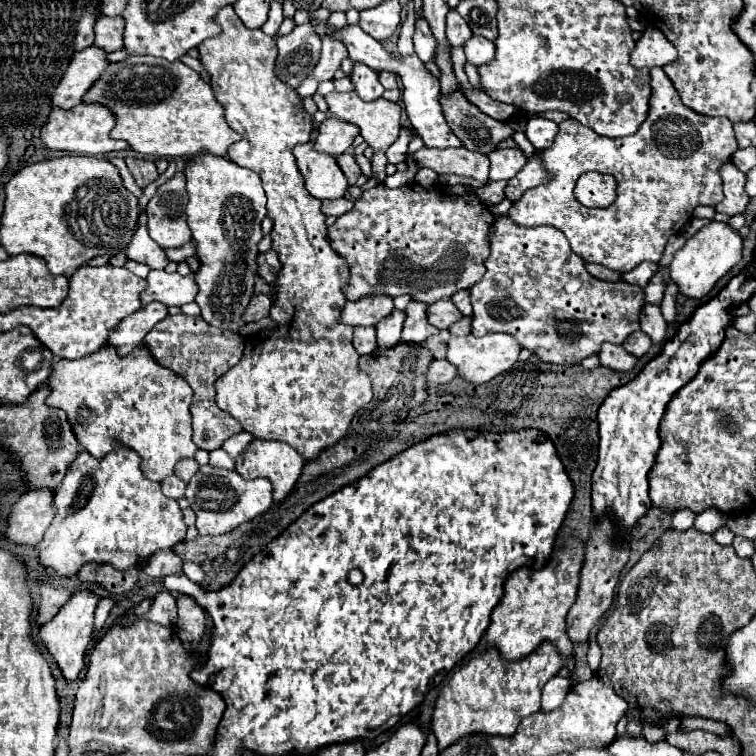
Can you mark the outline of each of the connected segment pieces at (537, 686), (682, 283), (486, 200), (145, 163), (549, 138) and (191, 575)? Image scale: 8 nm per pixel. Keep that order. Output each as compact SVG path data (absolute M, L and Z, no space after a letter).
M551 642L539 644L537 650L515 662L505 662L497 648L471 656L453 672L435 702L431 730L437 736L439 750L473 732L513 736L523 718L541 710L541 688L545 682L567 666L569 662L563 660Z
M711 222L701 228L695 236L687 240L687 244L673 256L669 264L669 278L677 284L679 294L685 298L703 298L711 292L715 282L723 278L739 260L741 260L743 240L723 222Z
M489 182L487 186L481 186L475 192L485 206L493 206L493 204L499 204L505 198L503 190L505 190L505 182Z
M125 158L125 164L129 168L129 172L133 174L137 186L143 190L147 184L155 182L159 178L155 162L151 160L141 160L141 158Z
M529 118L527 120L525 136L537 150L549 148L555 140L555 134L557 134L557 124L553 120L545 120L545 118Z
M183 562L183 574L185 574L189 580L193 580L195 584L199 584L199 582L205 578L205 572L203 572L201 566L195 564L195 562Z

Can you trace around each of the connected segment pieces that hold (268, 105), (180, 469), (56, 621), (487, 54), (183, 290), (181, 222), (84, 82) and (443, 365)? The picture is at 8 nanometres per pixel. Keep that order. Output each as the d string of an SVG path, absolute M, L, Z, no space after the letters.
M233 6L221 8L217 22L221 24L221 34L205 40L205 44L199 46L201 62L211 74L211 88L217 96L217 102L225 108L227 124L241 134L241 140L227 148L227 158L241 168L257 172L263 180L267 194L267 214L273 220L273 250L279 254L283 268L277 276L277 300L273 302L269 314L279 322L279 328L261 330L245 338L245 352L241 360L215 382L215 400L223 412L237 418L243 430L255 438L287 442L305 460L315 460L321 450L337 444L347 436L355 412L363 408L373 396L369 376L363 376L357 366L359 358L351 344L353 328L337 324L337 316L345 306L341 288L349 276L349 266L341 260L341 256L337 256L337 252L333 252L327 238L321 202L305 188L305 180L293 156L293 148L299 142L309 142L309 134L313 130L309 114L303 110L303 102L299 100L297 92L287 88L287 84L281 84L273 74L277 56L275 38L245 28Z
M185 458L185 460L179 460L179 462L175 464L175 474L177 474L183 482L187 482L189 476L193 476L193 472L197 472L197 468L199 468L199 464L197 464L193 458Z
M81 590L81 592L73 594L71 600L57 612L57 616L39 630L39 638L43 640L47 652L53 656L53 660L57 662L57 666L67 682L75 682L79 678L81 670L85 668L85 648L91 642L93 612L95 612L97 602L99 602L99 598L95 594Z
M471 36L463 48L467 54L467 62L471 62L473 66L487 64L495 56L495 44L489 42L487 38L481 38L481 36Z
M151 270L147 276L147 288L141 292L141 304L161 302L165 306L183 306L193 302L197 294L197 284L193 282L193 274L167 274L165 270Z
M175 172L173 178L169 178L167 182L163 182L155 196L149 200L147 204L147 230L149 236L163 248L177 248L183 246L187 242L191 242L191 232L185 220L185 198L187 198L187 188L185 188L185 174L183 172Z
M89 46L73 54L63 78L51 92L51 108L69 110L77 106L85 90L89 90L89 84L93 84L93 80L97 80L97 76L105 72L105 66L109 66L105 56L107 54L97 46Z
M431 360L425 378L431 384L447 384L457 378L457 368L453 368L447 360Z

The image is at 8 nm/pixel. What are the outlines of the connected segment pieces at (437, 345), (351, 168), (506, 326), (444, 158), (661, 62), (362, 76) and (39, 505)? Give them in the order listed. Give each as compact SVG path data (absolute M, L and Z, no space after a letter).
M441 330L437 336L433 336L433 338L429 338L425 344L421 344L423 348L427 348L431 354L433 354L433 358L445 358L445 348L447 348L447 342L449 342L449 332L447 330Z
M345 152L345 154L341 154L341 156L337 158L337 164L339 164L339 168L343 170L343 174L347 176L349 184L355 184L355 182L357 182L357 178L361 176L361 168L357 166L355 156L353 156L353 154L349 154L349 152Z
M501 216L495 222L495 234L491 238L491 254L485 260L487 272L471 292L473 304L473 336L485 336L489 332L505 332L517 338L521 348L535 352L535 356L549 364L571 366L579 364L591 354L599 354L603 342L623 344L627 336L639 330L639 314L645 304L643 290L627 282L601 282L585 270L585 262L577 256L565 234L553 226L519 226L509 216Z
M465 146L461 148L427 148L413 152L411 156L419 168L431 168L437 174L461 174L475 178L479 182L489 180L489 158L477 152L469 152Z
M649 26L641 38L637 40L637 46L631 52L631 64L635 68L655 68L665 66L677 58L675 46L665 38L663 32Z
M355 64L353 74L351 74L351 80L353 80L355 92L357 92L363 100L367 100L367 102L381 98L381 94L385 92L385 88L381 86L377 74L375 74L371 68L365 68L363 64Z
M49 490L25 492L11 508L5 538L19 546L35 546L53 522L53 494Z

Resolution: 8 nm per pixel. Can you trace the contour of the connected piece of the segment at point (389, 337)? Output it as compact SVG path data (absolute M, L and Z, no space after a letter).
M393 310L385 320L381 320L381 324L377 324L377 346L379 350L387 350L399 344L399 336L401 336L401 328L403 328L403 320L405 320L405 312Z

